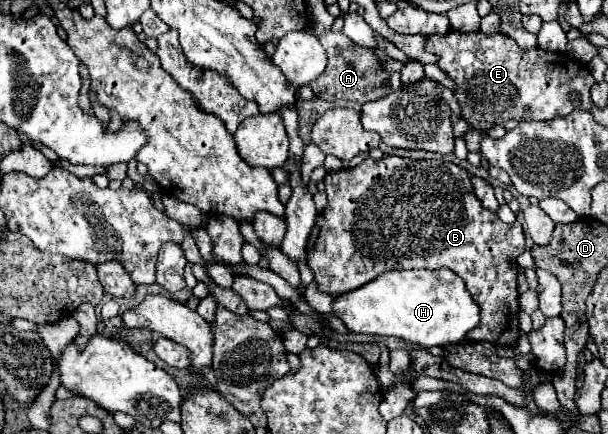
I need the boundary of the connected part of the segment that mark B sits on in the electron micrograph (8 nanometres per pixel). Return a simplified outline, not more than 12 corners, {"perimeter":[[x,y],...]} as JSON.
{"perimeter":[[384,155],[326,173],[320,291],[446,267],[518,341],[518,221],[466,169]]}

